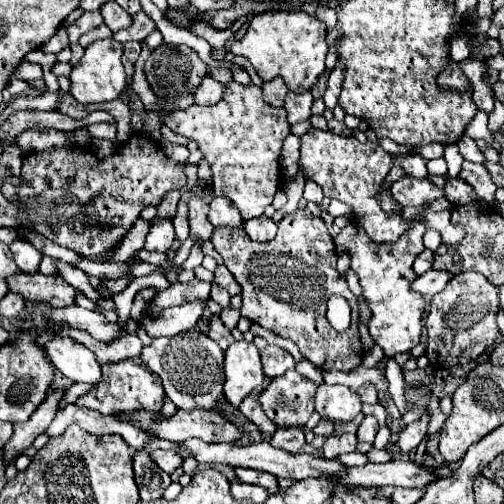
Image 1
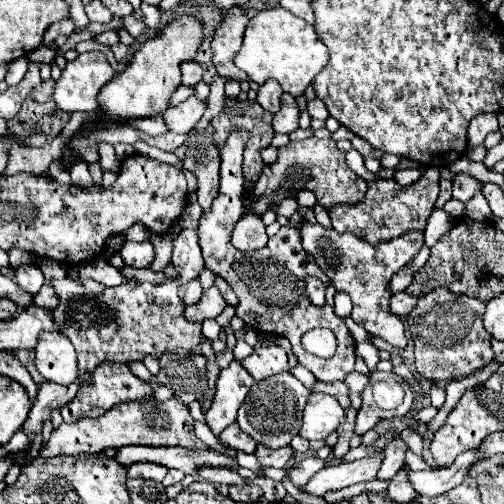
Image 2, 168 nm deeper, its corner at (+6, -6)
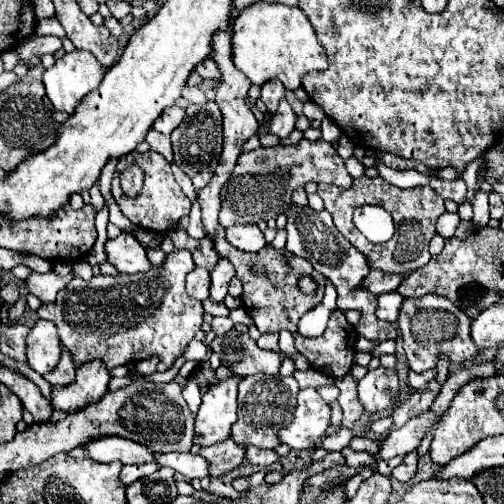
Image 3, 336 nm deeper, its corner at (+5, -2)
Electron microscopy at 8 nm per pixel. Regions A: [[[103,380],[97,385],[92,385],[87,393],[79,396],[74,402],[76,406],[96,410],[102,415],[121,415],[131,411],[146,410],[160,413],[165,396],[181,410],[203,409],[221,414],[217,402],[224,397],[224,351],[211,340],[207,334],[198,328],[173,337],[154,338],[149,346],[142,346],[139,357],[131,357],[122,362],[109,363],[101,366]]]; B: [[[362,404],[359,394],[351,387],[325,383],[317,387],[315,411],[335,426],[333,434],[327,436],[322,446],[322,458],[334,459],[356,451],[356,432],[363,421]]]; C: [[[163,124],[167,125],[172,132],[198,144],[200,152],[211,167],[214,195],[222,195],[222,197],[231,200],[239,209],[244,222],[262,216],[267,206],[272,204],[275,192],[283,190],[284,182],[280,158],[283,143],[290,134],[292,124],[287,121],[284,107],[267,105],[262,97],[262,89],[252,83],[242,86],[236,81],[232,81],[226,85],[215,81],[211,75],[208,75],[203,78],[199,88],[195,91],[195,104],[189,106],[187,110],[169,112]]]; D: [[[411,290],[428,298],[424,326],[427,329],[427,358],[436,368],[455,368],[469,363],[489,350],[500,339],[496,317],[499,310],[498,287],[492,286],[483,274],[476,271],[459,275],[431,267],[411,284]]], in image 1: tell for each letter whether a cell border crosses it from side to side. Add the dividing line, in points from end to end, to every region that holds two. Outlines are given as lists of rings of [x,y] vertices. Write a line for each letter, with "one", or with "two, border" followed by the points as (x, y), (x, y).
A: two, border (137, 357), (158, 375), (166, 395)
B: two, border (360, 416), (358, 415), (350, 421), (334, 423)
C: two, border (226, 85), (217, 103), (212, 105), (195, 104)
D: two, border (454, 275), (443, 289), (428, 299)

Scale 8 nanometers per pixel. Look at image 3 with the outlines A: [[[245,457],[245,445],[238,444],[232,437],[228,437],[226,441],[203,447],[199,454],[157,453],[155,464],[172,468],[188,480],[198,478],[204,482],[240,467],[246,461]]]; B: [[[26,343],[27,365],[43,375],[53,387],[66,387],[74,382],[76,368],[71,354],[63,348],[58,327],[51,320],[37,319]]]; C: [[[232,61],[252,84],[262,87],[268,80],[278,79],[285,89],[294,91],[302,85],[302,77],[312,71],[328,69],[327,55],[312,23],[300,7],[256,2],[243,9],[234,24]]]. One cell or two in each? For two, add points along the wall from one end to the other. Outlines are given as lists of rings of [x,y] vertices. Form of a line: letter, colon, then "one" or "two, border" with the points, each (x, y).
A: two, border (199, 454), (209, 463), (209, 477)
B: two, border (63, 348), (57, 366), (43, 375)
C: one

